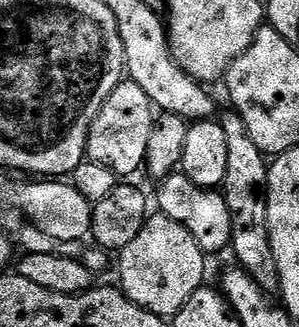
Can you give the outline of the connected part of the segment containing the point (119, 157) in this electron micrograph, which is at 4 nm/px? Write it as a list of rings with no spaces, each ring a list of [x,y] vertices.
[[[125,78],[115,90],[111,90],[111,98],[103,102],[103,110],[91,122],[91,134],[87,138],[86,157],[91,162],[99,162],[99,166],[107,166],[119,178],[133,178],[133,175],[144,169],[147,158],[147,145],[151,139],[151,130],[155,119],[155,109],[151,98],[147,98],[133,80]]]

